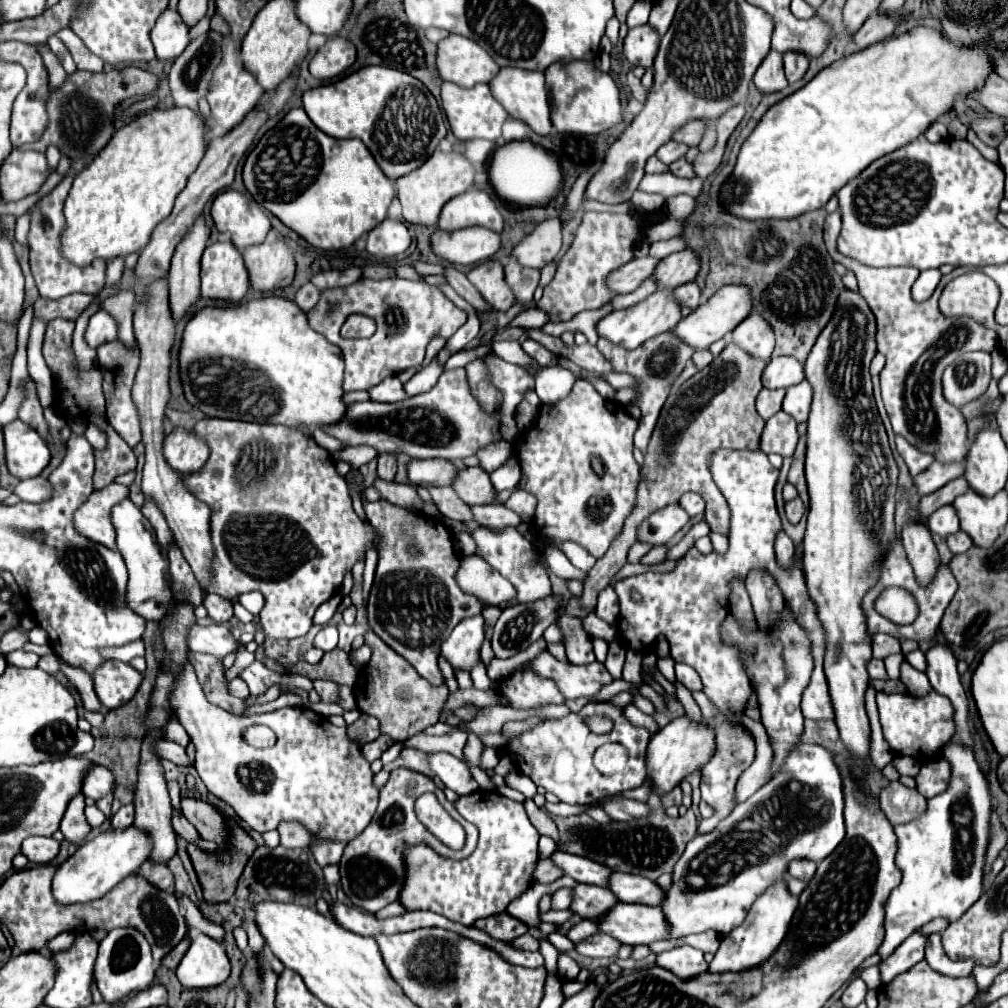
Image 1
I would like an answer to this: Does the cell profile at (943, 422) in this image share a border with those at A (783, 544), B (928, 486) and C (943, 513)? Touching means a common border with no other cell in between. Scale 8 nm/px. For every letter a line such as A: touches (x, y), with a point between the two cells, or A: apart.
A: apart
B: touches (948, 463)
C: apart

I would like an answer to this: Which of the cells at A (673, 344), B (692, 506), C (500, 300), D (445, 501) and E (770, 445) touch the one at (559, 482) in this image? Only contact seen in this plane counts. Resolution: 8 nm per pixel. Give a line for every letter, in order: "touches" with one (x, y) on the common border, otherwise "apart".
A: touches (634, 433)
B: apart
C: apart
D: apart
E: apart

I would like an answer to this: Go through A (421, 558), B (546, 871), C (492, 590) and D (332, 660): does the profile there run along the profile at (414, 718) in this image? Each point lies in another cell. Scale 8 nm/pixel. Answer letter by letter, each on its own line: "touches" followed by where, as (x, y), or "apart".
A: touches (405, 659)
B: apart
C: apart
D: touches (356, 679)

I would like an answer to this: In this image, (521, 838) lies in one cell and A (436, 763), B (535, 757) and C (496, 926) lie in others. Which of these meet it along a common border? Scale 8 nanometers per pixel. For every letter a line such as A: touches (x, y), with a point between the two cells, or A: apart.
A: touches (469, 793)
B: apart
C: touches (489, 916)

